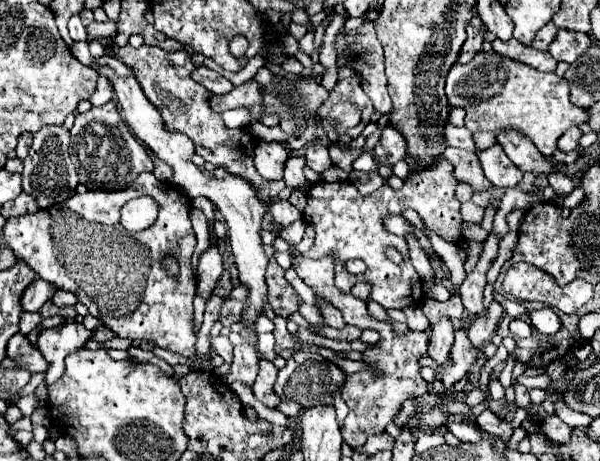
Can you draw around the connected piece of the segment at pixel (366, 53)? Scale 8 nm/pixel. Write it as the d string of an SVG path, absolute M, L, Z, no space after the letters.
M365 21L359 29L359 39L349 49L349 65L365 77L363 91L373 101L379 113L391 111L391 101L387 93L387 77L383 67L383 49L377 41L371 21Z

